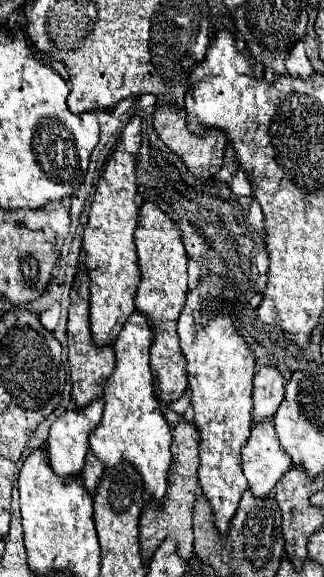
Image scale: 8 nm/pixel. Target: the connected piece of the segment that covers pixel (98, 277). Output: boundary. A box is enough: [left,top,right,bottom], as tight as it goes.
[82,116,142,346]

